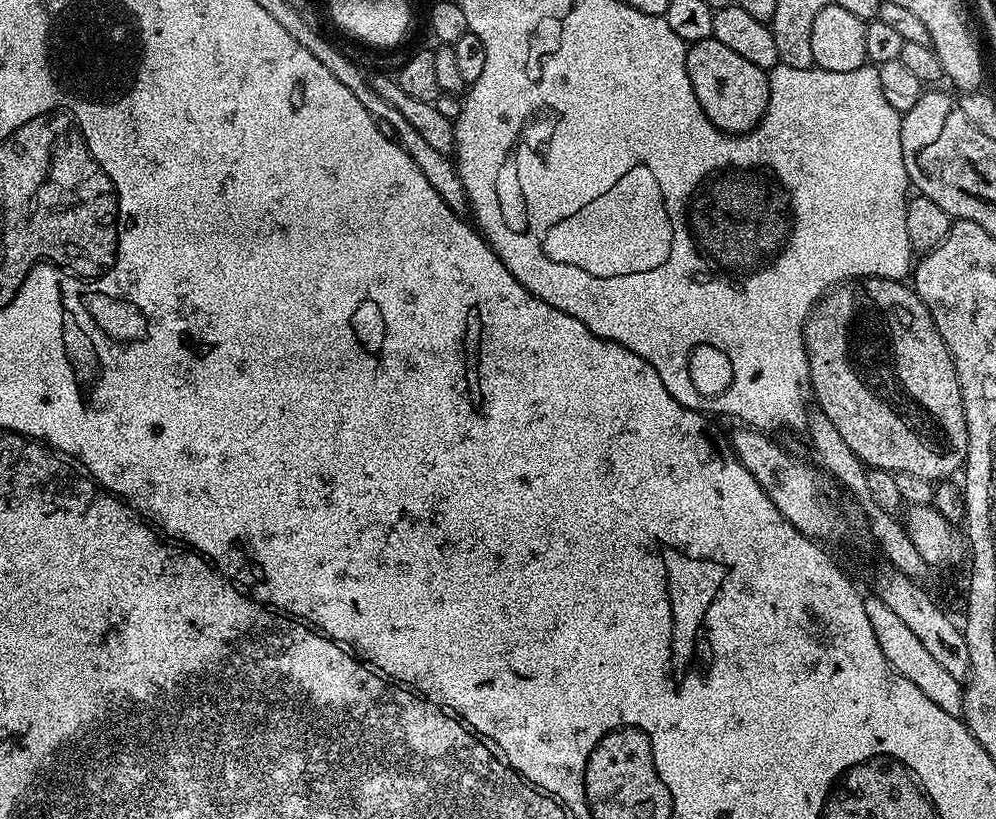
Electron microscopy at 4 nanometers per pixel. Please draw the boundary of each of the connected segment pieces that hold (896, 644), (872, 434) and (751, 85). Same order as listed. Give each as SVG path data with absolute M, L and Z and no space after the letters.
M875 594L869 595L864 599L866 606L866 614L869 616L870 626L873 627L874 638L878 641L878 646L885 654L886 660L890 662L896 672L902 674L903 677L909 678L914 686L918 686L920 690L935 705L941 707L942 710L951 716L960 716L964 708L963 685L961 681L951 677L949 673L929 653L926 646L918 641L918 636L914 634L906 622L899 618L894 610L890 609Z
M862 276L859 280L845 280L837 284L817 300L804 326L804 349L808 355L810 392L814 400L816 396L815 407L834 422L834 427L842 434L845 444L850 446L850 450L869 469L880 469L891 474L905 472L929 482L944 482L952 478L955 472L957 475L968 458L968 427L962 406L962 390L958 386L958 374L950 358L950 350L946 350L946 342L942 342L942 334L938 334L938 326L934 326L934 318L930 310L916 293L915 287L908 285L907 288L906 285L907 283L898 280Z
M709 38L691 45L686 54L686 74L690 74L692 89L706 118L721 132L751 132L764 117L768 108L769 73L754 66L754 62L746 62L746 58L722 46L722 42Z

